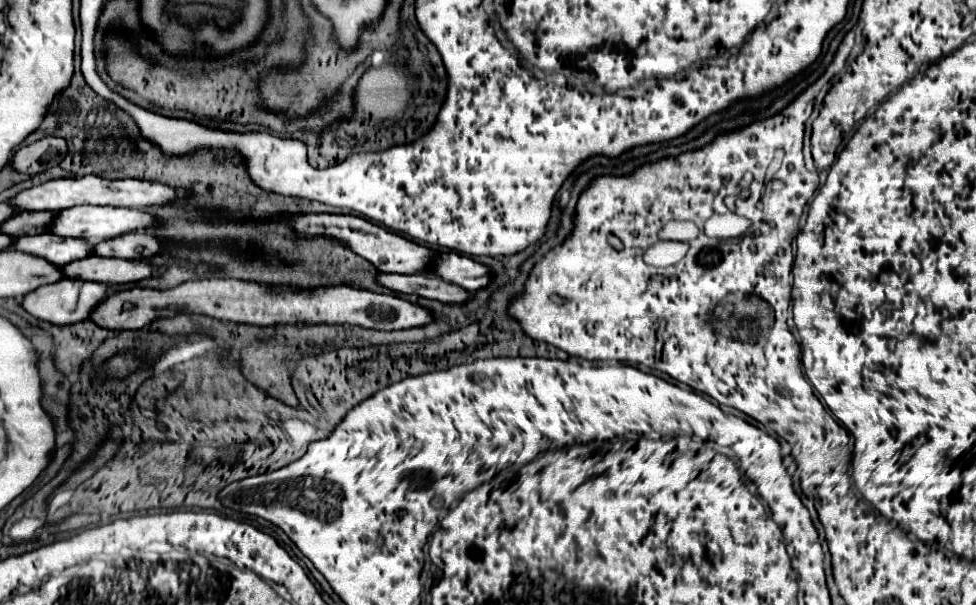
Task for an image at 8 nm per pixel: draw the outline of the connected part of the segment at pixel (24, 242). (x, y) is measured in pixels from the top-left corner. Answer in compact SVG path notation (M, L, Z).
M39 234L39 236L21 236L15 246L17 250L43 256L53 264L69 264L75 260L83 260L93 256L93 246L87 240L79 238L63 238L55 234Z

